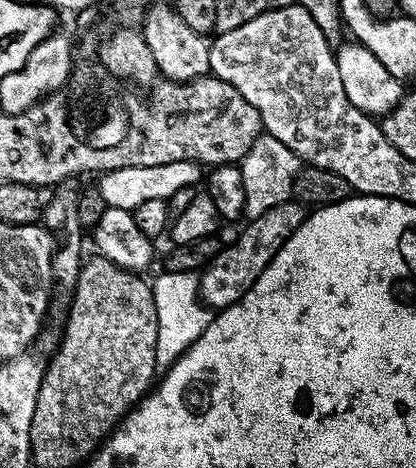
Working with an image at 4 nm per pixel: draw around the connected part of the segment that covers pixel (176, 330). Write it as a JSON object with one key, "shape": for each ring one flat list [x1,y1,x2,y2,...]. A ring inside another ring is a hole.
{"shape":[[161,271,157,280,151,281,154,310,158,314,158,342,156,343,156,367,166,370,206,330,213,313,200,298,200,278,194,272]]}

